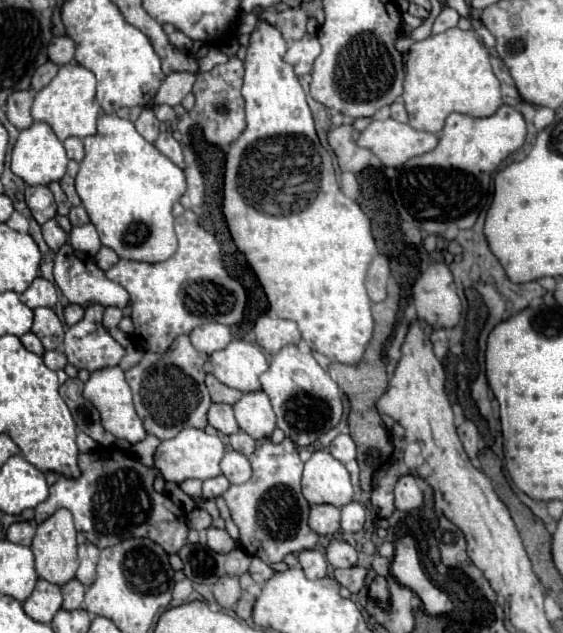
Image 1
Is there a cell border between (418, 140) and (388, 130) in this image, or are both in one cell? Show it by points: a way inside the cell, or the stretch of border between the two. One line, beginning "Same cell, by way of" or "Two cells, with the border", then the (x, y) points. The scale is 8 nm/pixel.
Same cell, by way of (396, 140)

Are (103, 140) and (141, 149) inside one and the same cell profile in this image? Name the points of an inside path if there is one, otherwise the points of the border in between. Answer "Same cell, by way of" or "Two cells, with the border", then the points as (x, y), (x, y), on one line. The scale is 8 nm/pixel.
Same cell, by way of (122, 142)

